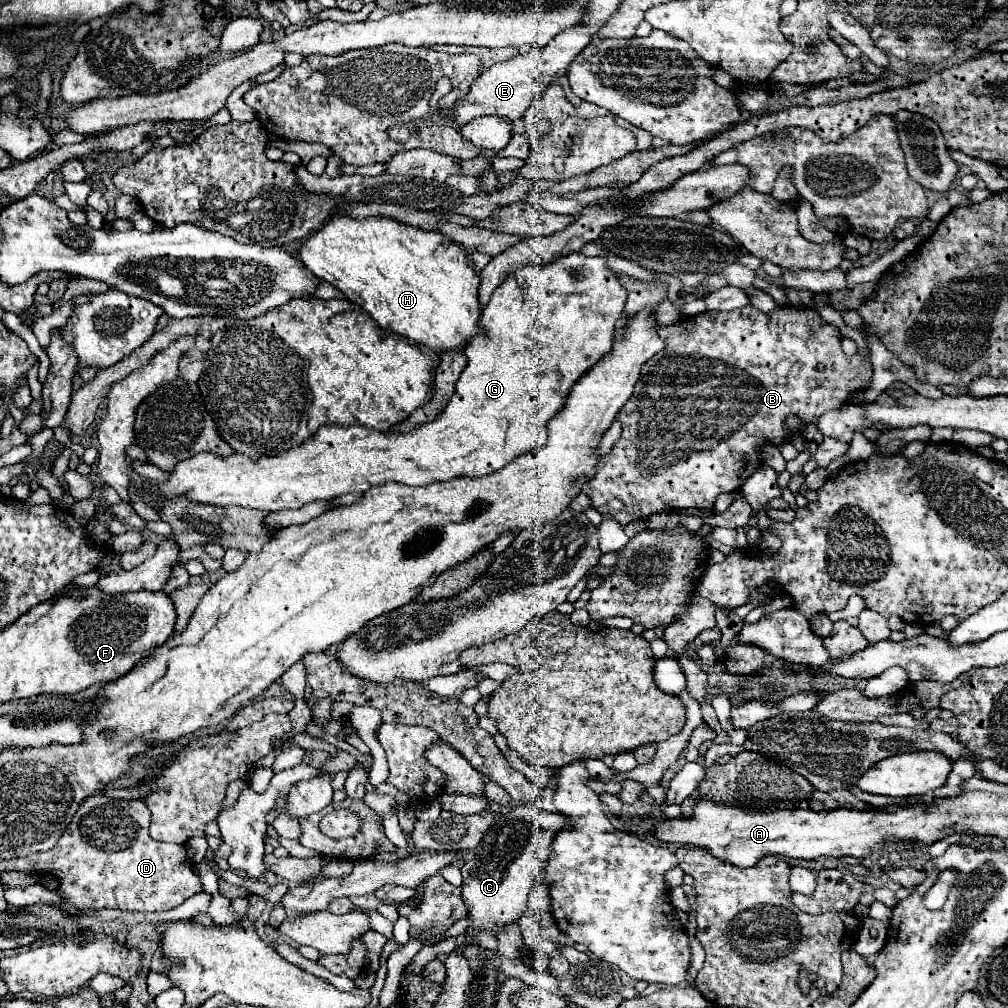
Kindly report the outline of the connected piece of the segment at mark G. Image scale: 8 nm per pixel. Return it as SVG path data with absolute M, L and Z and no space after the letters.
M571 253L567 257L561 257L553 263L547 265L525 265L521 269L517 269L513 275L509 275L505 279L505 283L501 287L497 287L491 295L491 301L487 303L487 307L483 309L483 315L479 319L479 325L483 329L483 333L475 335L471 339L471 343L465 347L465 355L467 355L467 367L463 369L461 377L455 383L455 393L451 395L449 403L445 405L445 409L437 415L435 421L429 421L425 425L419 425L415 429L411 429L409 433L401 433L401 431L377 431L377 429L369 429L363 425L323 425L315 435L311 435L307 441L303 441L301 445L281 453L281 455L271 455L271 457L259 457L257 461L251 461L247 455L239 455L233 453L229 457L221 457L217 453L211 451L203 451L197 453L195 457L189 457L181 463L177 463L173 467L173 471L169 471L169 479L165 481L151 481L151 479L143 479L145 483L145 495L151 497L155 503L163 501L163 499L173 499L173 497L181 497L185 495L189 501L193 503L205 503L205 505L217 505L217 507L229 507L229 505L239 505L245 509L263 509L263 511L285 511L285 509L299 509L305 503L317 501L317 499L335 499L341 497L345 493L365 493L371 487L389 483L389 481L397 481L397 483L409 483L409 485L425 485L425 483L433 483L433 481L445 481L445 479L453 479L459 475L467 475L467 477L483 477L489 475L501 467L505 467L505 463L509 463L513 457L545 443L547 439L547 423L549 419L553 419L553 415L557 415L563 407L565 407L565 399L571 391L571 387L577 383L577 379L581 379L593 365L597 365L597 361L601 357L605 357L613 345L613 327L615 321L621 317L623 313L623 305L625 305L625 289L621 287L617 275L605 265L605 257L587 257L583 253Z

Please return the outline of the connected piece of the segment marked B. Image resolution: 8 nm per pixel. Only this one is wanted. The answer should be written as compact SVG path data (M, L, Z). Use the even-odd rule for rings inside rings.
M745 305L741 309L733 309L733 311L705 311L699 313L695 317L685 317L675 325L669 327L659 327L657 329L659 337L665 341L665 349L661 353L657 353L655 357L651 357L643 369L641 369L641 379L635 385L635 391L631 395L631 399L623 405L623 409L617 415L617 421L623 425L623 437L619 443L613 445L611 453L601 457L597 467L595 467L595 475L583 485L583 493L587 493L593 501L593 507L597 507L597 511L603 517L615 517L621 525L627 525L631 521L639 521L645 519L653 513L659 511L671 511L671 509L687 509L687 507L699 507L699 509L713 509L713 503L717 499L717 495L721 493L729 493L729 491L737 491L743 487L747 475L751 475L759 465L757 465L757 449L763 443L781 443L785 437L785 417L787 415L797 415L801 417L801 421L805 423L817 423L817 419L831 409L841 407L855 391L863 391L871 385L871 377L873 377L873 365L871 365L871 357L867 355L845 355L841 349L841 333L835 325L829 325L821 319L817 309L809 309L809 307L775 307L769 313L763 313L759 309L755 309L753 305Z

